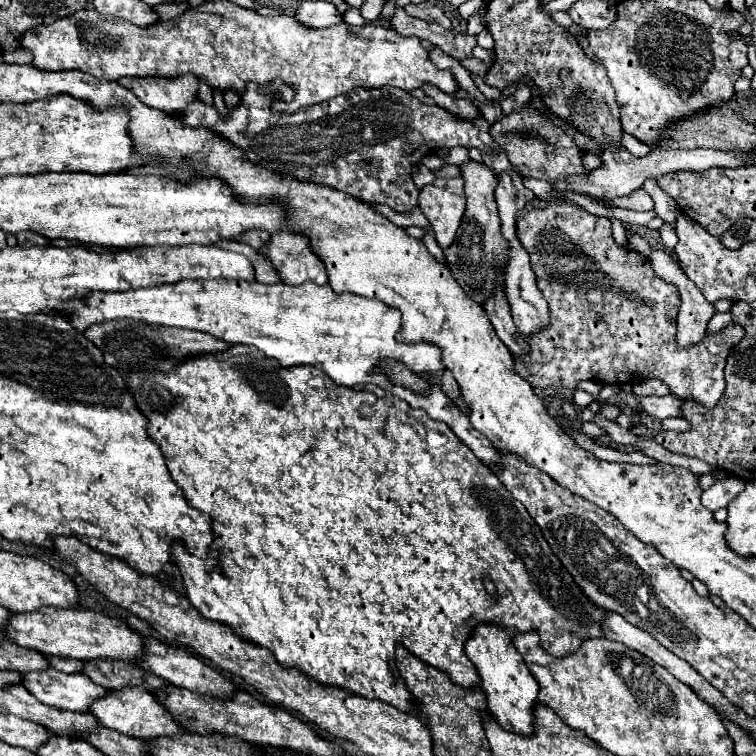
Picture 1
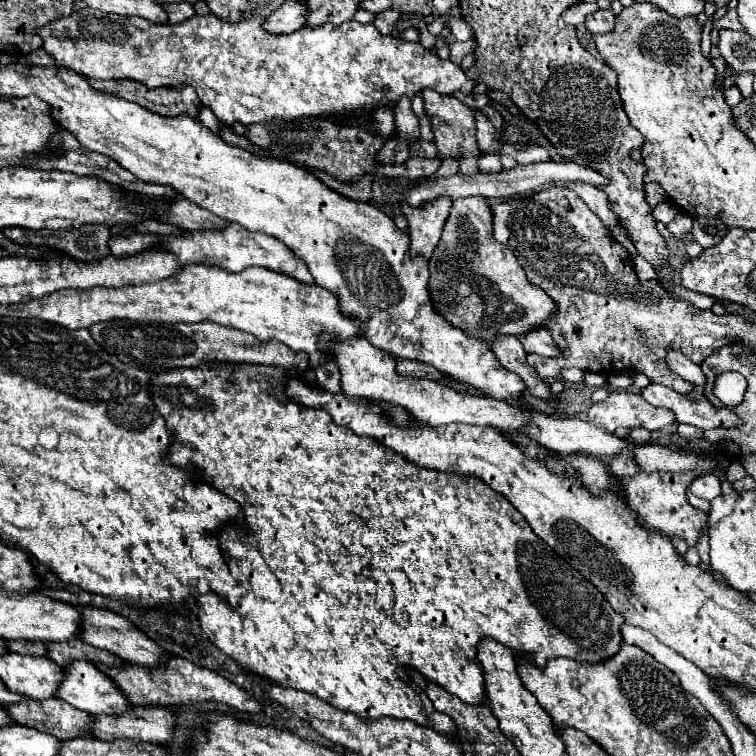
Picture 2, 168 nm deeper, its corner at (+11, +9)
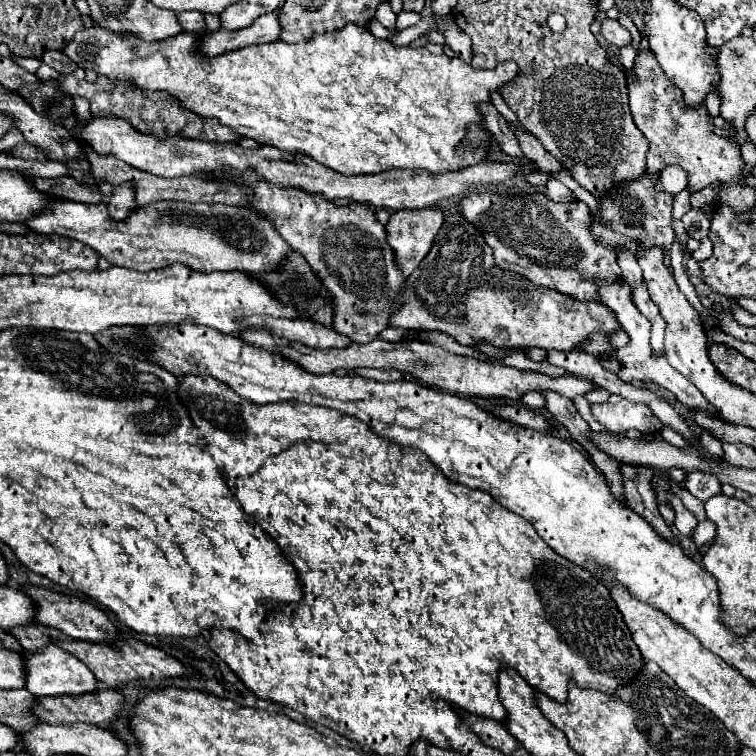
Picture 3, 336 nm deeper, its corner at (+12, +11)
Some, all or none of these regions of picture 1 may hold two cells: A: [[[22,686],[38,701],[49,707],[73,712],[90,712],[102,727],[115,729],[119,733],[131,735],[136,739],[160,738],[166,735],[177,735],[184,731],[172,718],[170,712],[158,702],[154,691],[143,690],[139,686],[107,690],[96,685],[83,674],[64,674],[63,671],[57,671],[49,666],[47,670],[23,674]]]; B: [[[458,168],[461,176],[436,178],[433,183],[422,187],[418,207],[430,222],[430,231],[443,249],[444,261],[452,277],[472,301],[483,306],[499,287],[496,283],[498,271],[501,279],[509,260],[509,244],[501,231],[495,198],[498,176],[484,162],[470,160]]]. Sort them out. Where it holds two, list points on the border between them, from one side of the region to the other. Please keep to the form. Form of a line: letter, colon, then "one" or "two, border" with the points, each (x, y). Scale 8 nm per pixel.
A: two, border (108, 690), (106, 694), (100, 696), (87, 709), (88, 711)
B: two, border (461, 175), (466, 201), (465, 208), (453, 240), (443, 249)

